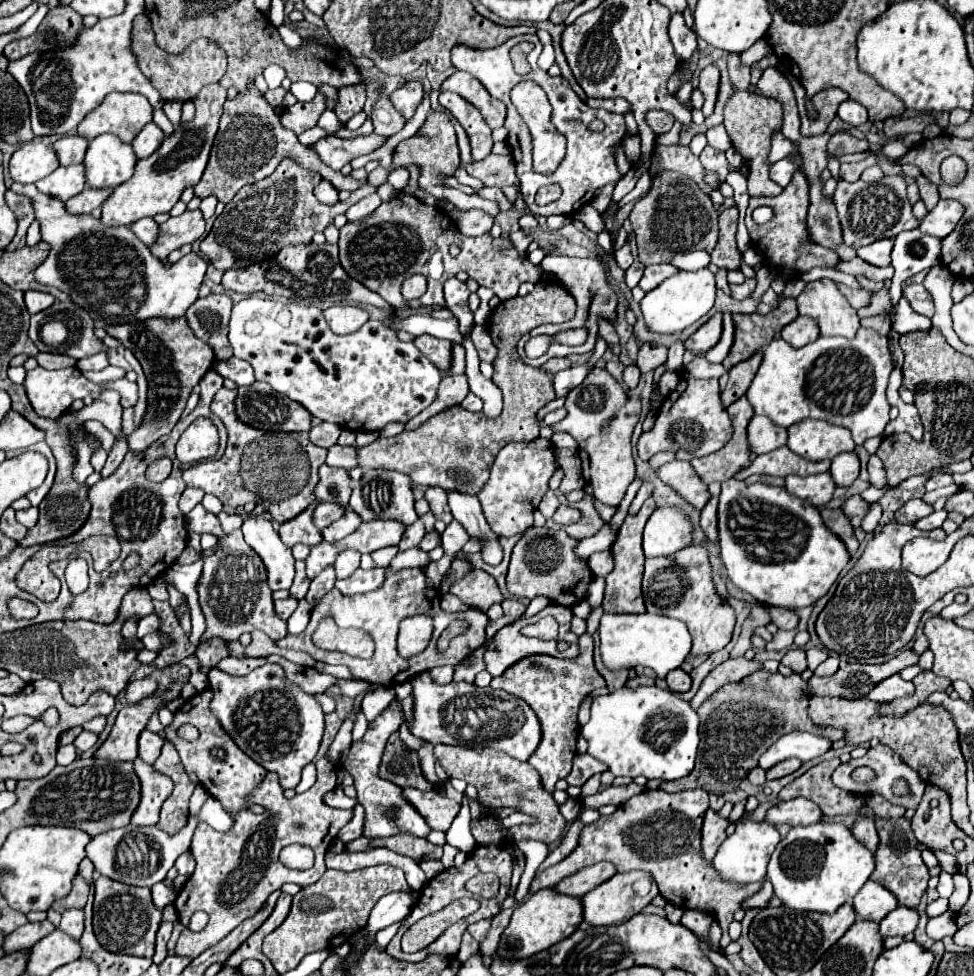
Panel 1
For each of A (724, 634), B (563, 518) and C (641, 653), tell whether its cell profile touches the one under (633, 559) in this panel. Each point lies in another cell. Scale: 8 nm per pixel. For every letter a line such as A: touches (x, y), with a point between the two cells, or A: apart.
A: touches (643, 601)
B: apart
C: touches (625, 613)

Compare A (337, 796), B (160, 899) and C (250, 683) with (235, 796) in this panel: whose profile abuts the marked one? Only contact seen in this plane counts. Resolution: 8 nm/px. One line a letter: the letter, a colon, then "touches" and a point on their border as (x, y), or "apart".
A: apart
B: apart
C: touches (231, 736)

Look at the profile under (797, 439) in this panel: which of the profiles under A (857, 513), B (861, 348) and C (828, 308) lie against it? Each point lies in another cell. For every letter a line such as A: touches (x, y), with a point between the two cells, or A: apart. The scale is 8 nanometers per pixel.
A: apart
B: touches (828, 422)
C: apart

